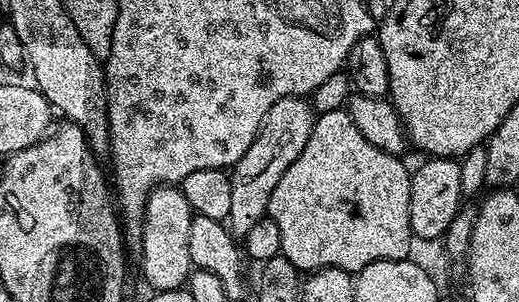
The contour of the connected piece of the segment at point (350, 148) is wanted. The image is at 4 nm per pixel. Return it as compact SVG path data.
M349 110L318 115L304 153L288 165L284 177L272 189L268 218L276 221L276 229L280 229L281 255L292 261L300 273L323 271L325 267L357 273L376 261L407 258L412 244L408 217L411 172L408 167L406 171L402 162L399 156L384 153L367 141L352 121Z

